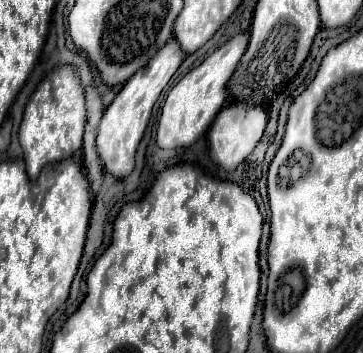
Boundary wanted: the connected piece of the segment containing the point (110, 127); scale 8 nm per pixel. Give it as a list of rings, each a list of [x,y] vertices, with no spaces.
[[[171,38],[151,60],[147,66],[139,68],[139,72],[135,72],[135,76],[131,76],[131,80],[125,82],[125,86],[119,90],[119,94],[115,96],[115,100],[109,104],[109,108],[105,110],[101,122],[99,122],[99,132],[97,132],[97,154],[103,162],[105,172],[113,174],[115,178],[125,178],[133,172],[135,168],[135,152],[137,146],[143,138],[143,132],[149,124],[151,112],[155,102],[159,100],[163,88],[167,86],[167,82],[171,80],[171,76],[177,72],[177,68],[181,66],[185,54],[179,48],[179,44]]]

